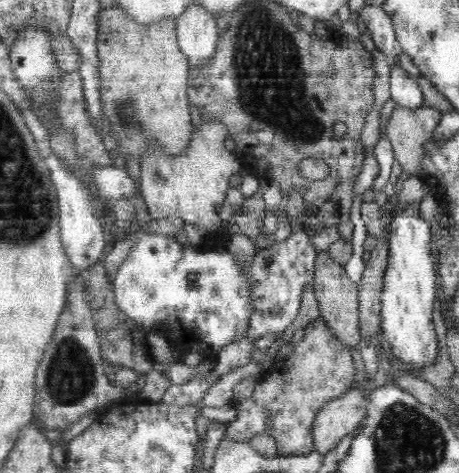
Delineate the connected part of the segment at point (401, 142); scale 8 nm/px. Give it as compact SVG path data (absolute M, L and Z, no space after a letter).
M395 108L386 125L386 138L390 140L395 159L407 173L421 170L425 146L433 138L433 132L441 121L439 110Z

